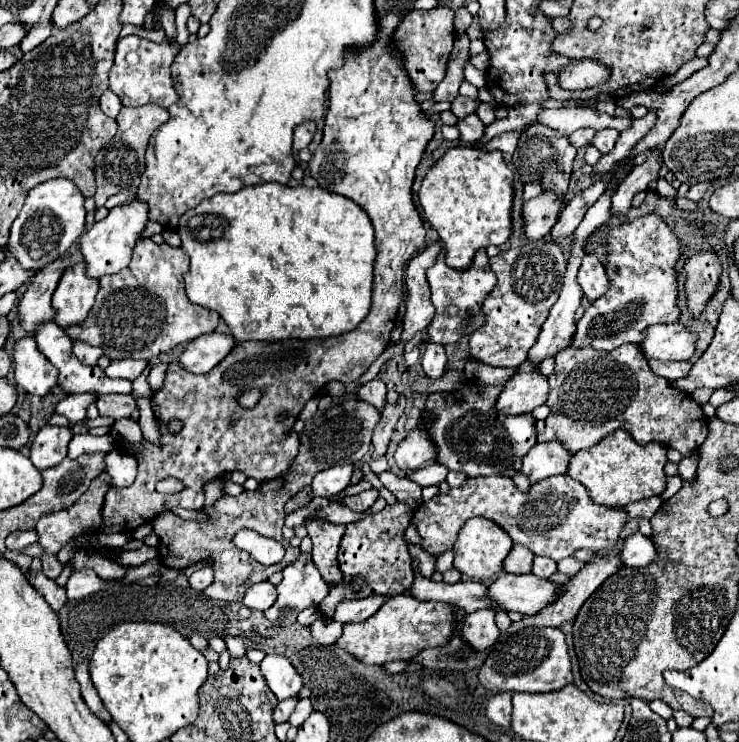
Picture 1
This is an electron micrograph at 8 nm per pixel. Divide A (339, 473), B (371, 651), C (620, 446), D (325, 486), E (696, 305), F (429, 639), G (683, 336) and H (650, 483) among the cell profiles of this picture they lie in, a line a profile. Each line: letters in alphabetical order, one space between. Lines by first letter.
A D
B F
C H
E
G

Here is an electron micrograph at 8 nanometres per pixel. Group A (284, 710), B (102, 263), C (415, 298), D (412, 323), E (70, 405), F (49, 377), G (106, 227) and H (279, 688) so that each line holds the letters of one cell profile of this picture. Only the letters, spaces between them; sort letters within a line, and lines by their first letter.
A
B G
C D
E
F
H

